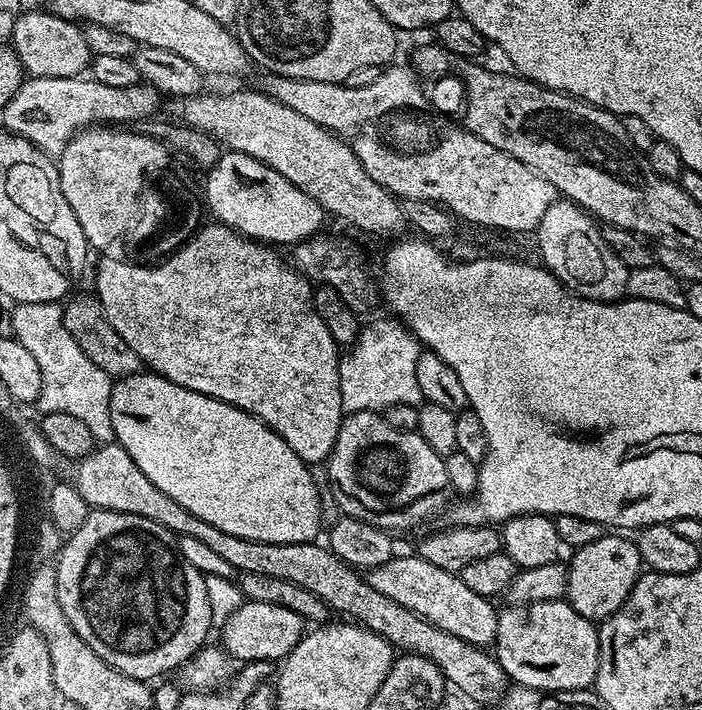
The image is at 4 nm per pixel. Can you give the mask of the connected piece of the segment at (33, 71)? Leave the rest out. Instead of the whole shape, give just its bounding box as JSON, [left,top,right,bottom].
[10,10,92,78]

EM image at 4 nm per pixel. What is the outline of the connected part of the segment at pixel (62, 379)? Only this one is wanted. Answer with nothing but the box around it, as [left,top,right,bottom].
[11,302,115,442]

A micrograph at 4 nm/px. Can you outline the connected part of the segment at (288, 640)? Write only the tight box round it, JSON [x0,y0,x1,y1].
[222,600,306,662]

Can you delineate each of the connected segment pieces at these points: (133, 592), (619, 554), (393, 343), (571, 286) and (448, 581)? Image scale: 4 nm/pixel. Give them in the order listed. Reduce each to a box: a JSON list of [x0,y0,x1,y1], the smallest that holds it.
[[55,510,214,682],[566,534,642,622],[340,319,424,413],[534,198,629,302],[367,554,498,646]]

